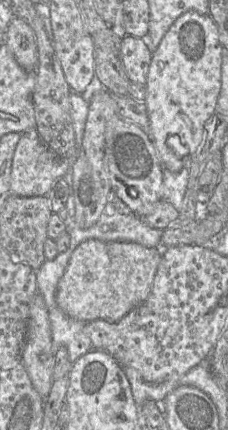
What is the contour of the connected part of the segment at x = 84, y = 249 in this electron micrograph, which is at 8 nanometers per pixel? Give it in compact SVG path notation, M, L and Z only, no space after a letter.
M83 241L73 251L58 282L55 295L58 307L68 317L79 321L120 321L150 295L161 252L161 247L149 248L133 242Z

